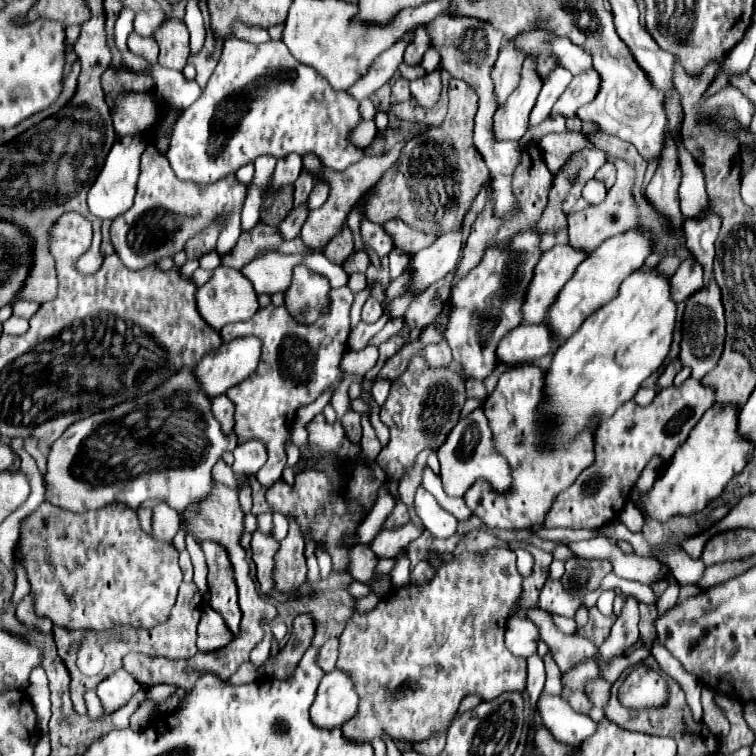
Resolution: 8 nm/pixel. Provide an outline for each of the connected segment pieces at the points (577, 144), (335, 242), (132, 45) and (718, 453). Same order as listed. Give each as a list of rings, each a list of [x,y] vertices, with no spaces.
[[[564,130],[562,134],[546,134],[540,140],[540,148],[544,162],[552,174],[558,174],[574,152],[582,148],[596,149],[593,143],[582,138],[580,132],[568,132],[568,130]]]
[[[348,226],[342,230],[326,245],[323,254],[333,263],[342,264],[353,252],[353,237]]]
[[[132,32],[128,36],[128,48],[130,52],[142,56],[150,66],[154,66],[158,60],[158,44],[154,38],[142,38],[136,32]]]
[[[712,406],[690,432],[688,440],[676,450],[664,472],[654,482],[652,490],[644,494],[640,506],[648,516],[666,522],[674,514],[694,514],[702,510],[712,498],[720,496],[734,474],[744,470],[754,454],[754,442],[738,432],[740,406]]]

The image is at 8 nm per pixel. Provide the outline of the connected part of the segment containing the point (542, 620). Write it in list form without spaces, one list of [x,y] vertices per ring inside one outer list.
[[[528,608],[526,616],[534,620],[536,626],[540,628],[542,640],[546,640],[546,646],[550,646],[554,662],[558,664],[562,674],[572,670],[576,662],[598,657],[598,648],[591,641],[580,636],[562,634],[552,622],[552,616],[548,612],[542,612],[540,608]]]

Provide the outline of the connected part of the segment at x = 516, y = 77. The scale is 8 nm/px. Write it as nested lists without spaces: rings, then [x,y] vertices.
[[[514,40],[504,42],[500,56],[492,68],[494,92],[498,96],[498,102],[504,102],[520,82],[520,68],[524,58],[526,58],[524,50]]]

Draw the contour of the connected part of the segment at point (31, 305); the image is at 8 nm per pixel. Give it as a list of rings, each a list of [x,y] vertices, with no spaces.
[[[18,300],[18,302],[14,304],[14,314],[20,316],[20,318],[30,318],[38,308],[40,308],[38,302],[32,302],[32,300]]]

